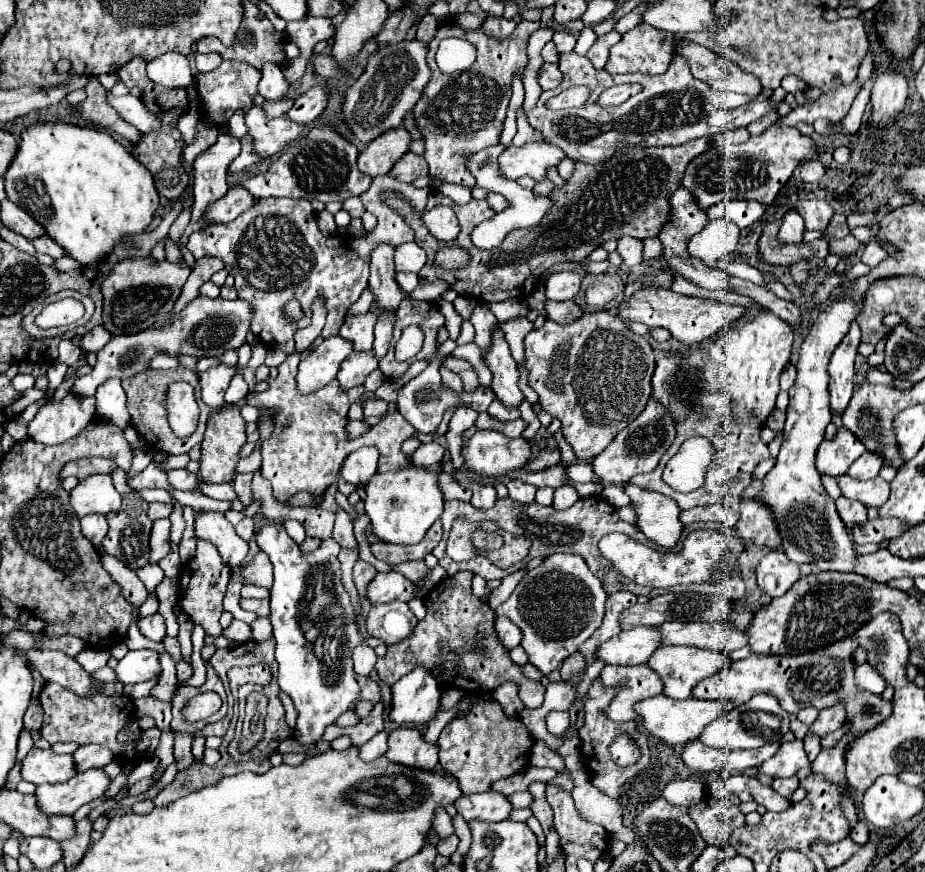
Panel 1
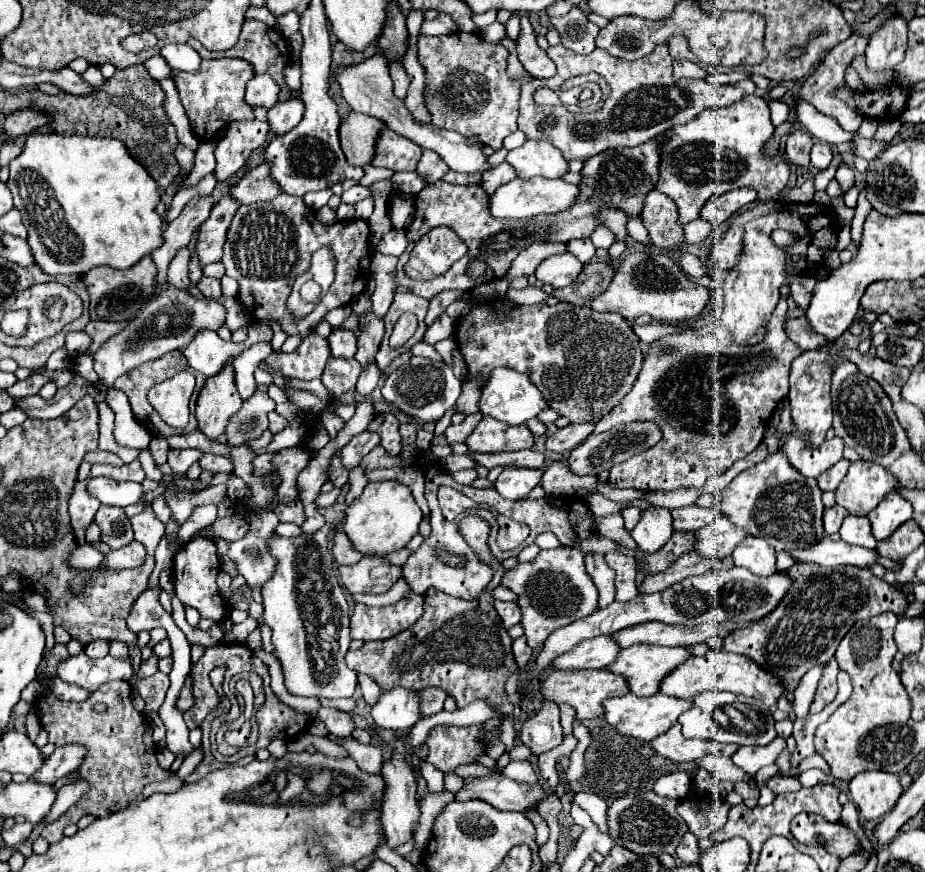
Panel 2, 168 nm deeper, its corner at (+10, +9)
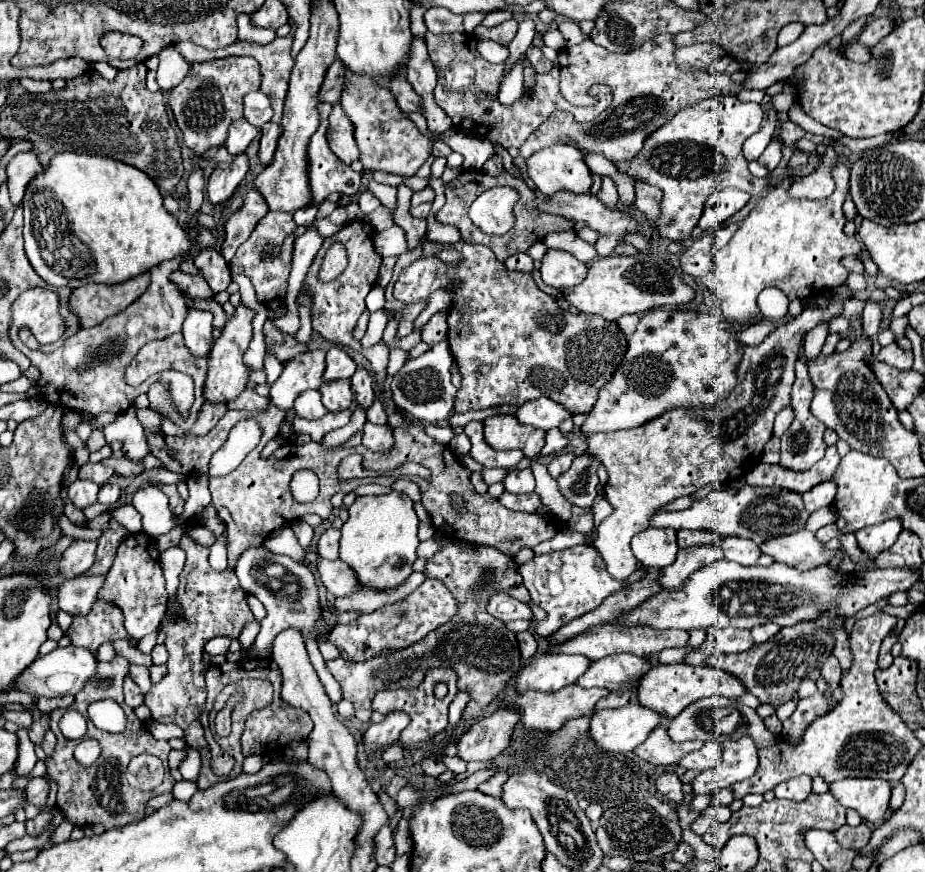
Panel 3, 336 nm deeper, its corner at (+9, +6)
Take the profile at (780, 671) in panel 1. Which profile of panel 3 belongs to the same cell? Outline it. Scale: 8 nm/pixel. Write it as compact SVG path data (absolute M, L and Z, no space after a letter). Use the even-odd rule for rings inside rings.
M657 664L645 672L645 676L639 680L637 688L637 702L645 708L653 708L663 718L671 720L675 718L683 708L687 708L691 702L707 698L707 696L725 696L725 698L737 698L743 692L743 686L735 676L727 676L727 672L719 672L709 666L687 666L687 664Z

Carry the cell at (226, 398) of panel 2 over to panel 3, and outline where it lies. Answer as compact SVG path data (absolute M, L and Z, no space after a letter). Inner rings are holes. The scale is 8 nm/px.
M239 304L235 308L233 318L223 326L221 336L215 340L211 352L209 352L209 372L207 372L207 382L205 382L205 398L207 402L231 402L233 396L239 396L249 378L249 368L243 362L243 354L249 348L249 342L253 338L253 326L251 320L255 318L255 312L247 308L245 304Z

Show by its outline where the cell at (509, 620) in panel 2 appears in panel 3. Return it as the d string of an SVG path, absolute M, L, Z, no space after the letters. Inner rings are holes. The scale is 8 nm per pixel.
M495 592L491 598L489 598L489 604L487 604L487 612L503 622L511 622L511 620L531 620L533 618L533 612L527 604L511 598L507 592Z

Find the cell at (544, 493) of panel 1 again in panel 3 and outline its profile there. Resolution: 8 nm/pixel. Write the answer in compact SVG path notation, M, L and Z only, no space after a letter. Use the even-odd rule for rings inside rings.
M503 492L498 500L505 508L523 510L523 512L535 512L541 506L541 500L539 500L539 496L535 492L533 494L509 494L509 492Z

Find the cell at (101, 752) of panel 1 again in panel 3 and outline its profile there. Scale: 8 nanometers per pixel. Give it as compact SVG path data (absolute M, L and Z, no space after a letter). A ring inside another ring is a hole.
M39 776L39 778L33 778L33 780L29 782L29 786L25 788L25 798L27 798L29 804L41 806L41 804L45 804L49 791L49 782L45 782L45 778Z

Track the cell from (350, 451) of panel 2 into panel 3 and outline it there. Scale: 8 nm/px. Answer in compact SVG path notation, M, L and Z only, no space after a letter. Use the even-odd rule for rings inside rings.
M365 422L363 428L363 446L369 448L371 452L387 452L393 448L393 428L391 426L379 426Z

